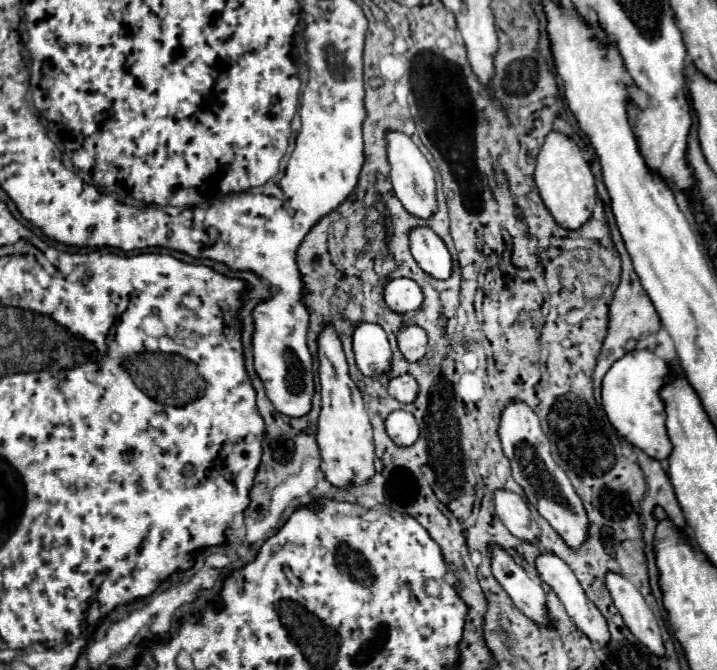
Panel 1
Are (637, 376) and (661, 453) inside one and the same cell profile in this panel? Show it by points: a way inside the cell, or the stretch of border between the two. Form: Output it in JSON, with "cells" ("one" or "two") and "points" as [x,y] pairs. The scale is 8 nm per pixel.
{"cells":"one","points":[[657,438]]}

